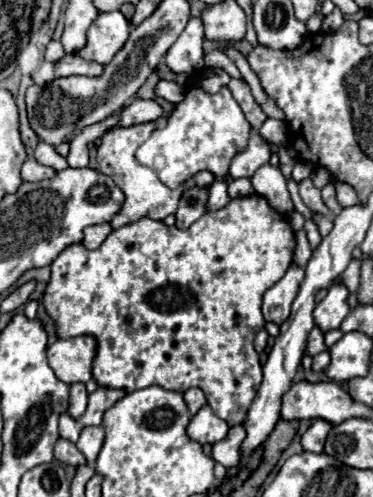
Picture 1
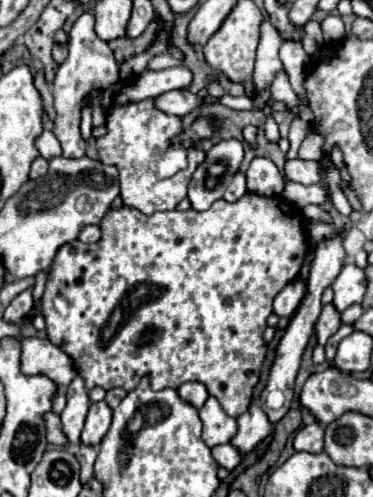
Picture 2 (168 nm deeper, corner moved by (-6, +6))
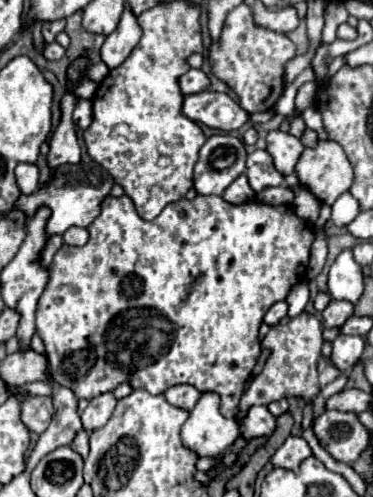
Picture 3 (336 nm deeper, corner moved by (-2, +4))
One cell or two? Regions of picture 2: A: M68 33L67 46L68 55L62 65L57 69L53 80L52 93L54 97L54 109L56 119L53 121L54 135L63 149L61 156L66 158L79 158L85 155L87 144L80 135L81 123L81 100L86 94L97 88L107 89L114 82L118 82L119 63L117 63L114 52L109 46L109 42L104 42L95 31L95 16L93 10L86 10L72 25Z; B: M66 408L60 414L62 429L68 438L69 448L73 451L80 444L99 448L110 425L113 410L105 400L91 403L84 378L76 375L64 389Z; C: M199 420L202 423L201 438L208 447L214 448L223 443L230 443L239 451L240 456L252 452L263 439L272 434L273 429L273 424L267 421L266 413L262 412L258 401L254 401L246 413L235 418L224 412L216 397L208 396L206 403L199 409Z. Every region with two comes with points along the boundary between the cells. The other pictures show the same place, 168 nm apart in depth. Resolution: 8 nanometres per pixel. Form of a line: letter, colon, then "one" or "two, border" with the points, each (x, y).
A: one
B: two, border (91, 403), (81, 430), (81, 443)
C: two, border (236, 418), (236, 429), (229, 442)

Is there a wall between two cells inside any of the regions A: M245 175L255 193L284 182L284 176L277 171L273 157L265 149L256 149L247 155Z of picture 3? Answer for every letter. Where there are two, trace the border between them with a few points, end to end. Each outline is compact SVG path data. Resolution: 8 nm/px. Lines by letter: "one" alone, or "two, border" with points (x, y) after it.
A: one

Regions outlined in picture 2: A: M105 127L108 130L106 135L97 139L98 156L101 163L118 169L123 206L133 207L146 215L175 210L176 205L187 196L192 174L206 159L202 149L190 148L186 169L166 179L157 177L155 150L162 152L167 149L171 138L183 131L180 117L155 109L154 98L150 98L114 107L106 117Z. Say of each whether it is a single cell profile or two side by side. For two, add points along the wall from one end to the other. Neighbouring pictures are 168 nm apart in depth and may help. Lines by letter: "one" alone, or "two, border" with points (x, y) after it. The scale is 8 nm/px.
A: one

